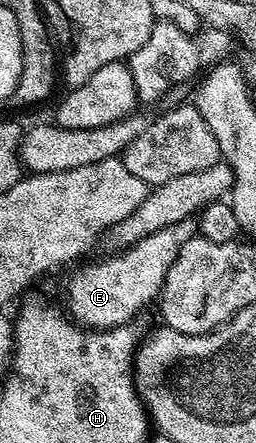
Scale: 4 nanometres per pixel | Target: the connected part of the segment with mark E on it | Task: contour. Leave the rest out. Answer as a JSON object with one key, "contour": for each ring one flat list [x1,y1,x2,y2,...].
{"contour":[[196,220,176,221,124,251,117,251,121,253,114,257,105,257,94,265,75,270,65,285,68,316,86,329,114,329,130,324,140,309,160,298,167,271,177,262,183,245,195,236,198,236]]}

